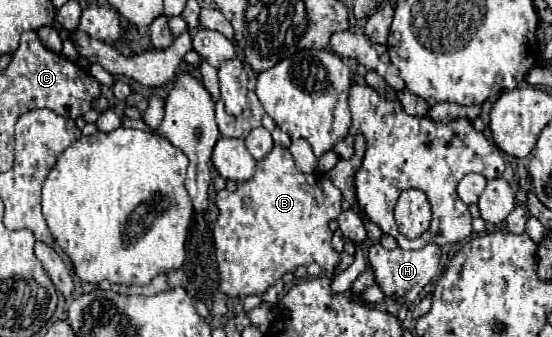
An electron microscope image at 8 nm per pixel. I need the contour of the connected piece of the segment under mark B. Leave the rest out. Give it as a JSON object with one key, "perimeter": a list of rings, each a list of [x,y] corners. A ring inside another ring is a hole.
{"perimeter":[[[275,146],[269,156],[257,162],[257,172],[251,180],[237,186],[235,192],[223,188],[217,192],[215,204],[219,218],[213,224],[215,260],[219,266],[219,290],[229,298],[243,298],[249,294],[263,294],[283,274],[293,272],[301,264],[317,262],[325,272],[333,272],[339,264],[339,254],[331,248],[329,222],[335,220],[341,210],[343,194],[325,174],[303,174],[295,168],[293,156],[287,148]]]}

